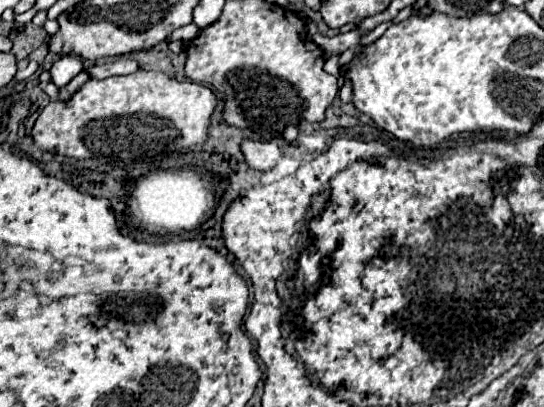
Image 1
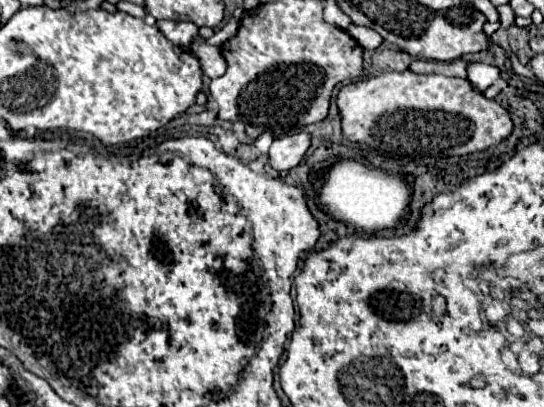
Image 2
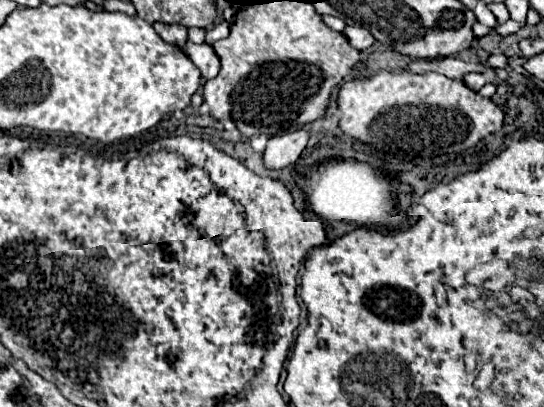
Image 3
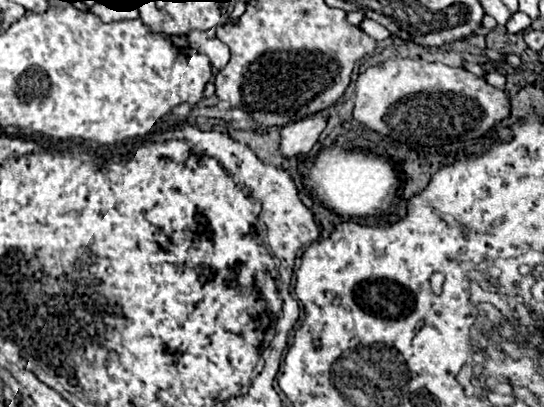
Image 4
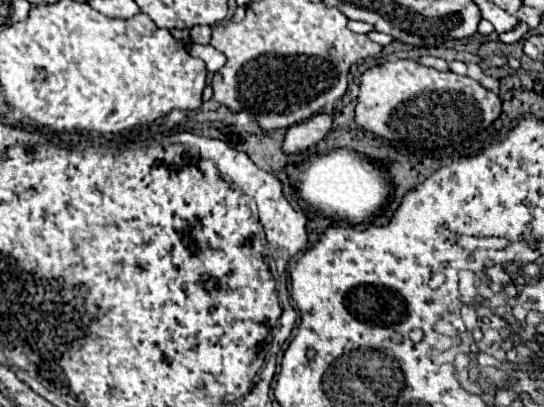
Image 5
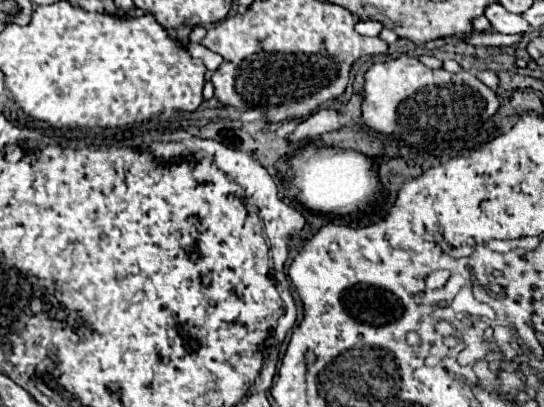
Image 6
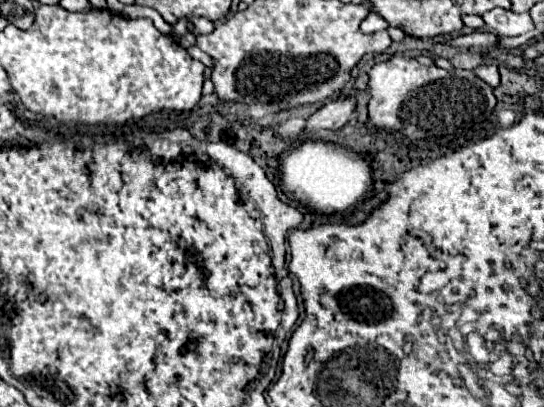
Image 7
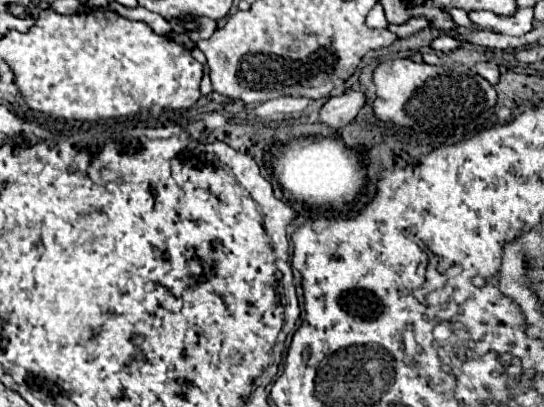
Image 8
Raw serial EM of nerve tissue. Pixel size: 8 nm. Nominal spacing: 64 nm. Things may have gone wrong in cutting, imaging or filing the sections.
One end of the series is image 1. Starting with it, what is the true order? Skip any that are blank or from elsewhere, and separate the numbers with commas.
1, 2, 3, 4, 5, 6, 7, 8

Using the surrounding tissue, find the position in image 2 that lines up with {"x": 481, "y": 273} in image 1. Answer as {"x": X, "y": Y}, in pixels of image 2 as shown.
{"x": 62, "y": 273}

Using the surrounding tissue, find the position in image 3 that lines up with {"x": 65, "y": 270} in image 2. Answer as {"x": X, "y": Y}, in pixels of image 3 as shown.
{"x": 72, "y": 269}

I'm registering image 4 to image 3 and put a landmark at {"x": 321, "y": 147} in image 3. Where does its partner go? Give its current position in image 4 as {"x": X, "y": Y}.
{"x": 332, "y": 140}

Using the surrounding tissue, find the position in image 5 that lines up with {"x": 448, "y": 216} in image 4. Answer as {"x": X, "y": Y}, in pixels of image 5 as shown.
{"x": 444, "y": 222}

